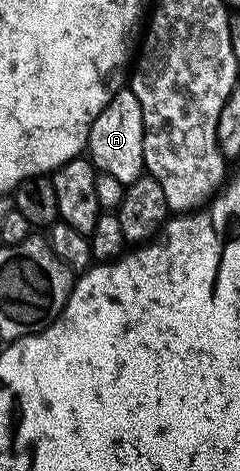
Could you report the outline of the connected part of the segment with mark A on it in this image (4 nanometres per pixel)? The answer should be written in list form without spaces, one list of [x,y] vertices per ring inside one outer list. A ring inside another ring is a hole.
[[[130,88],[118,90],[113,100],[105,104],[101,116],[93,120],[86,149],[91,161],[95,163],[96,171],[108,173],[124,184],[136,182],[138,178],[144,177],[141,104],[137,104],[137,96]]]

